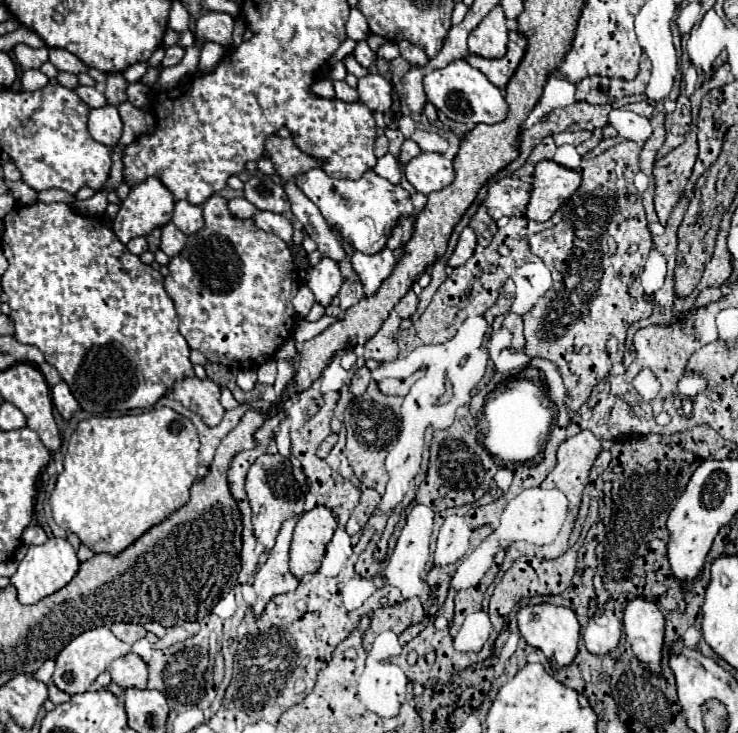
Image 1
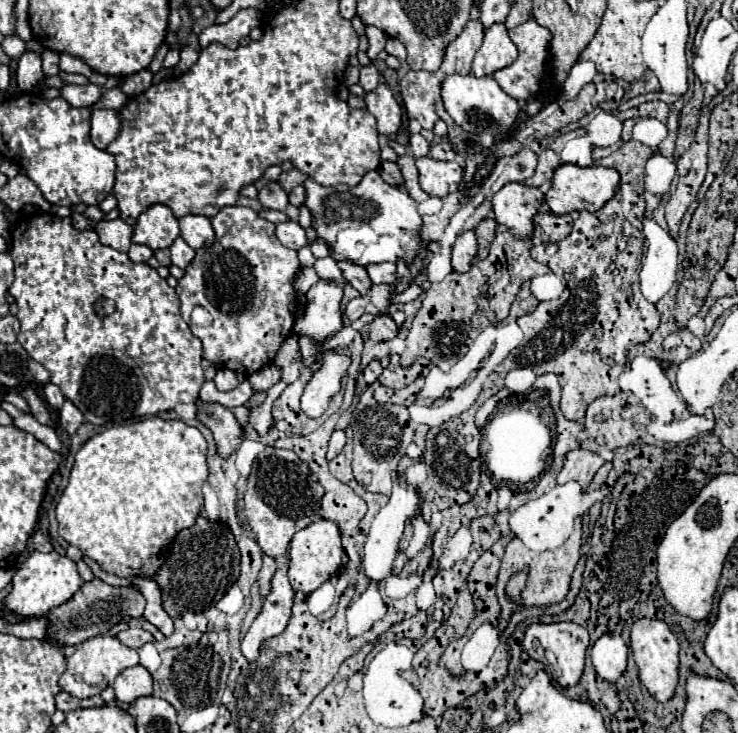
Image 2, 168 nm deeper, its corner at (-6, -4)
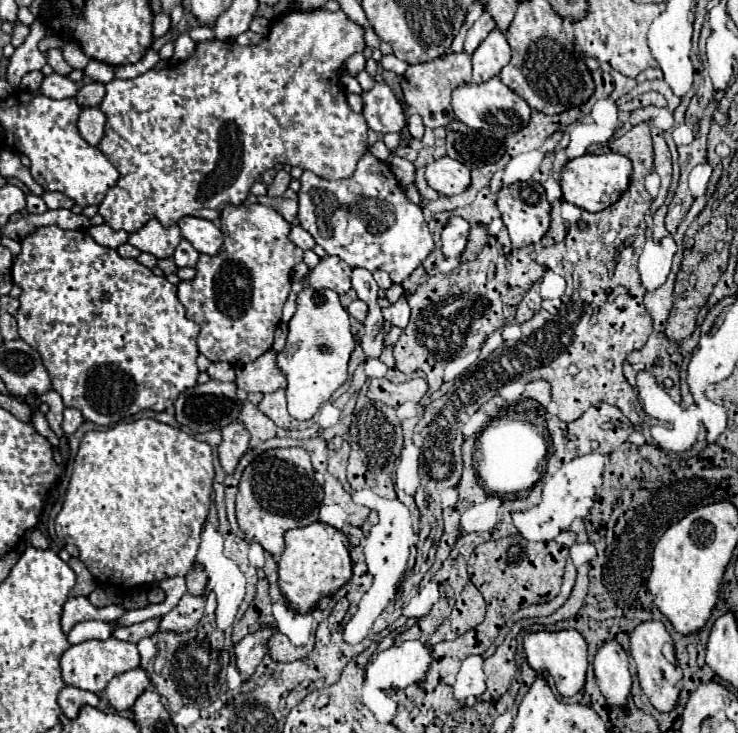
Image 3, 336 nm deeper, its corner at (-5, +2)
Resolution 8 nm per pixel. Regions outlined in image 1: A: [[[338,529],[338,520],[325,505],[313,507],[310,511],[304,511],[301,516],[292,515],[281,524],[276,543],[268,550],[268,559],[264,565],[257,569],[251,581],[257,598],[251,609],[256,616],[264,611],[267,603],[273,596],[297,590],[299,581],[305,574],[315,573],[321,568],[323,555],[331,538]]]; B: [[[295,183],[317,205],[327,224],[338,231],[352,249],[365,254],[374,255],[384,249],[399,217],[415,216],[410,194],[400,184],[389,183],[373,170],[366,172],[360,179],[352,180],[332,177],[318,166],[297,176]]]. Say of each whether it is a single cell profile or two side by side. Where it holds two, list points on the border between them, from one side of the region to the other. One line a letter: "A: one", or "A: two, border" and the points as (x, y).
A: two, border (299, 516), (291, 533), (288, 567), (299, 580)
B: one

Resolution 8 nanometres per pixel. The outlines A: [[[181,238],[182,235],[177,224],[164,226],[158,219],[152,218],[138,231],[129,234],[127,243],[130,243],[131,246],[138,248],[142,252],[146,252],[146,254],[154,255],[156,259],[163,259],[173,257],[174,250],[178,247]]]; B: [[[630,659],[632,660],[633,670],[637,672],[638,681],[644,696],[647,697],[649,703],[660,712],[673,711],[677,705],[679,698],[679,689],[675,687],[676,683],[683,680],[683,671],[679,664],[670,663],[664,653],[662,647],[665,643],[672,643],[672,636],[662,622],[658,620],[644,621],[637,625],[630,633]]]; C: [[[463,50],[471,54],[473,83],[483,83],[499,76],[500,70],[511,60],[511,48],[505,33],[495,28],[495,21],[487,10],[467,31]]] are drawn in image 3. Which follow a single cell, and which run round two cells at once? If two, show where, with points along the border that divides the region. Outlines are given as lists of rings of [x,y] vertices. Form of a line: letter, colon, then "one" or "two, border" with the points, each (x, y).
A: one
B: one
C: two, border (494, 27), (477, 45), (473, 54)

